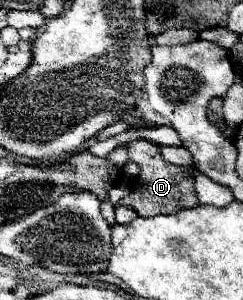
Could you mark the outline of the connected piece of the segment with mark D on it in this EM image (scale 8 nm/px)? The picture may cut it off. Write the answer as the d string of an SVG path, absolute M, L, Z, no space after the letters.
M134 140L128 144L128 156L132 162L140 166L140 174L136 178L134 188L126 198L122 198L118 204L130 206L138 212L142 218L158 216L158 214L176 214L184 208L198 206L198 198L194 192L194 170L190 166L176 166L164 160L160 154L160 148L156 144L150 144L146 140Z

